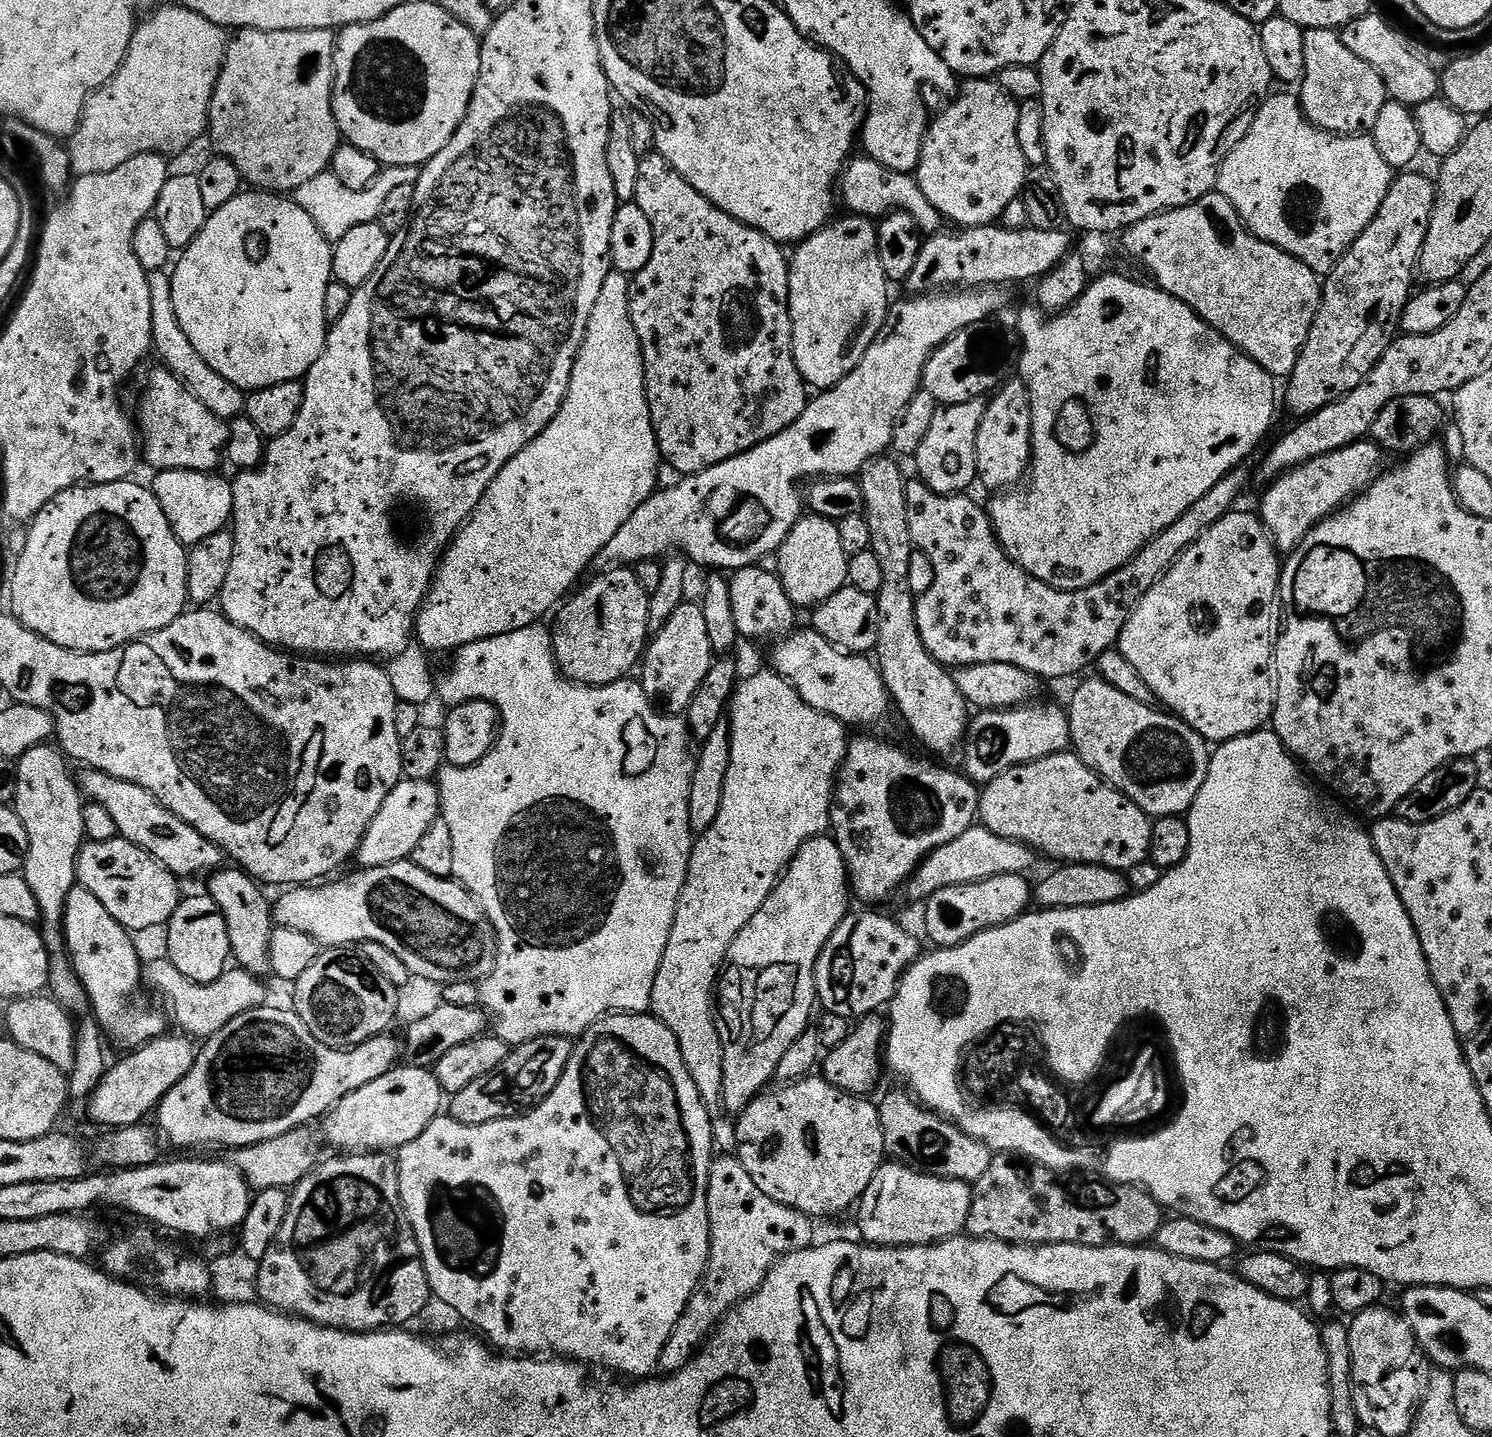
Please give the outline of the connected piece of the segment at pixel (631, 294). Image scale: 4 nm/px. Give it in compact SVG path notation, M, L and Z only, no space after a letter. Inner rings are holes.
M659 154L643 157L638 166L638 194L635 204L650 218L650 226L654 230L654 254L650 254L650 262L641 272L631 277L628 285L628 305L630 318L636 327L640 339L640 349L644 355L644 388L648 391L648 405L652 415L652 425L660 454L665 465L680 472L681 477L693 476L710 466L718 466L754 446L769 440L774 434L786 430L806 410L810 399L809 385L805 384L792 353L792 319L788 313L788 265L786 252L781 245L775 244L766 234L730 218L718 206L714 206L678 170L666 162Z

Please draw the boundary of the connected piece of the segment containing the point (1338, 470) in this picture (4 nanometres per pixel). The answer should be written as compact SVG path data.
M1371 442L1351 444L1342 450L1334 450L1322 458L1314 458L1302 466L1291 468L1290 471L1284 473L1277 480L1271 481L1265 487L1268 489L1264 492L1264 501L1260 504L1258 515L1277 549L1284 554L1291 552L1293 548L1297 548L1302 542L1302 538L1306 538L1309 530L1322 523L1332 513L1340 511L1353 497L1363 492L1382 471L1380 456L1382 457L1381 449Z

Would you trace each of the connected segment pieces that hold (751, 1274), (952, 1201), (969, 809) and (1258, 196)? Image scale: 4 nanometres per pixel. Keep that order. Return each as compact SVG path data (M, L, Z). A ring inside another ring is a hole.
M720 1154L713 1159L708 1175L708 1217L710 1218L710 1250L708 1268L696 1293L690 1298L682 1318L670 1334L670 1342L662 1350L659 1371L671 1374L691 1362L698 1349L716 1330L724 1315L748 1296L755 1294L768 1277L776 1261L817 1243L813 1217L802 1214L782 1202L774 1202L746 1174L739 1158Z
M885 1162L858 1201L859 1239L877 1248L909 1248L951 1240L967 1229L972 1190L973 1185L960 1180L931 1176L899 1162Z
M853 735L849 739L848 757L836 777L830 832L848 867L851 895L864 903L861 905L880 906L883 900L890 899L899 888L901 891L907 885L927 856L946 846L946 842L954 842L958 834L977 823L981 789L967 775L957 772L919 760L906 749L876 736Z
M1277 91L1256 109L1250 130L1226 154L1216 188L1240 216L1244 227L1259 240L1270 242L1298 258L1318 274L1331 272L1346 250L1374 222L1394 179L1394 169L1378 154L1371 135L1341 136L1308 121L1295 95Z

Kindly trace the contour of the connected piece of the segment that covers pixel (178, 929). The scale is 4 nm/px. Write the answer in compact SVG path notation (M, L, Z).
M202 894L202 896L185 895L181 899L178 910L174 910L174 914L168 920L167 932L168 952L166 952L166 959L179 972L186 974L186 978L190 978L190 982L209 984L222 978L222 974L228 971L232 952L230 937L227 934L226 918L208 894Z

